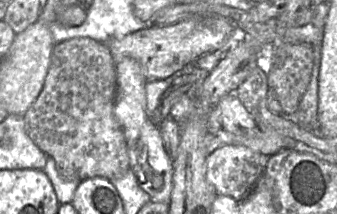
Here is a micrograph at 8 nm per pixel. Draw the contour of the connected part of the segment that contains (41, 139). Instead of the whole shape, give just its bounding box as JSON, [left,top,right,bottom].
[23,38,130,181]

